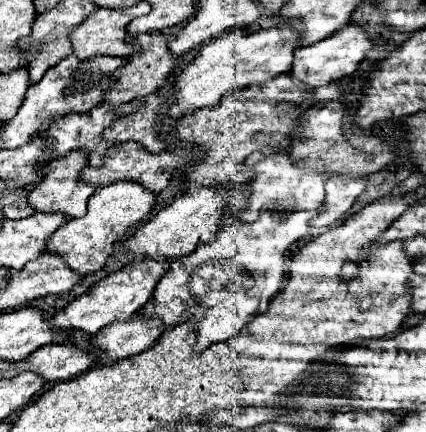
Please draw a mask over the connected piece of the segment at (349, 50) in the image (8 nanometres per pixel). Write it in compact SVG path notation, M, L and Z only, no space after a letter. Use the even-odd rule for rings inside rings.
M348 23L328 39L322 39L314 45L296 49L296 57L292 63L292 75L298 83L308 87L320 87L330 81L338 81L342 77L350 77L358 65L368 57L368 53L374 49L374 41L368 37L366 29L358 23Z

